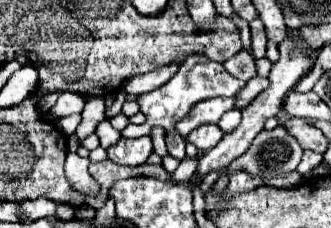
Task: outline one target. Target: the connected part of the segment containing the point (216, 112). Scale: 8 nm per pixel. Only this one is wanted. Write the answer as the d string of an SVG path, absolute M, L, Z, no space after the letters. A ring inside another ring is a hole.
M231 97L231 99L209 99L209 101L203 101L203 103L197 103L191 109L191 115L187 115L187 119L183 119L183 121L179 121L175 125L177 133L181 137L187 137L195 127L217 125L219 119L223 117L223 113L227 113L229 109L235 107L235 101L237 101L237 97Z

